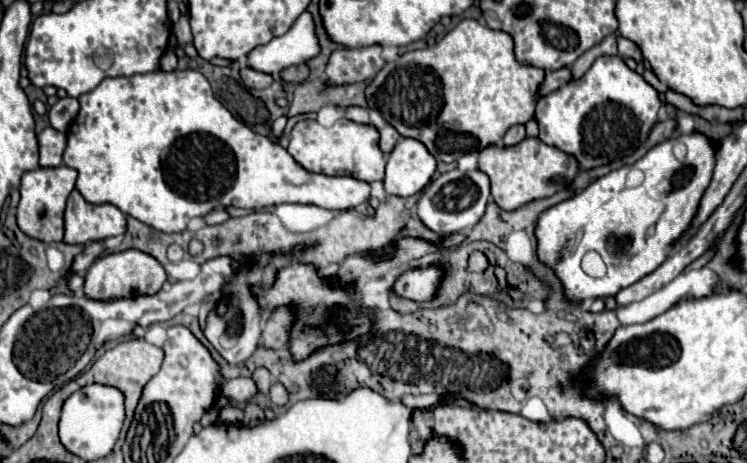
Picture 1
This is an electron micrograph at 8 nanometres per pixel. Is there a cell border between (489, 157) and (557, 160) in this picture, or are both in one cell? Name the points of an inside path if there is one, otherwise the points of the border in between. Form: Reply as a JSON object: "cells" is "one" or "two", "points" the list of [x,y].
{"cells":"one","points":[[545,166]]}

